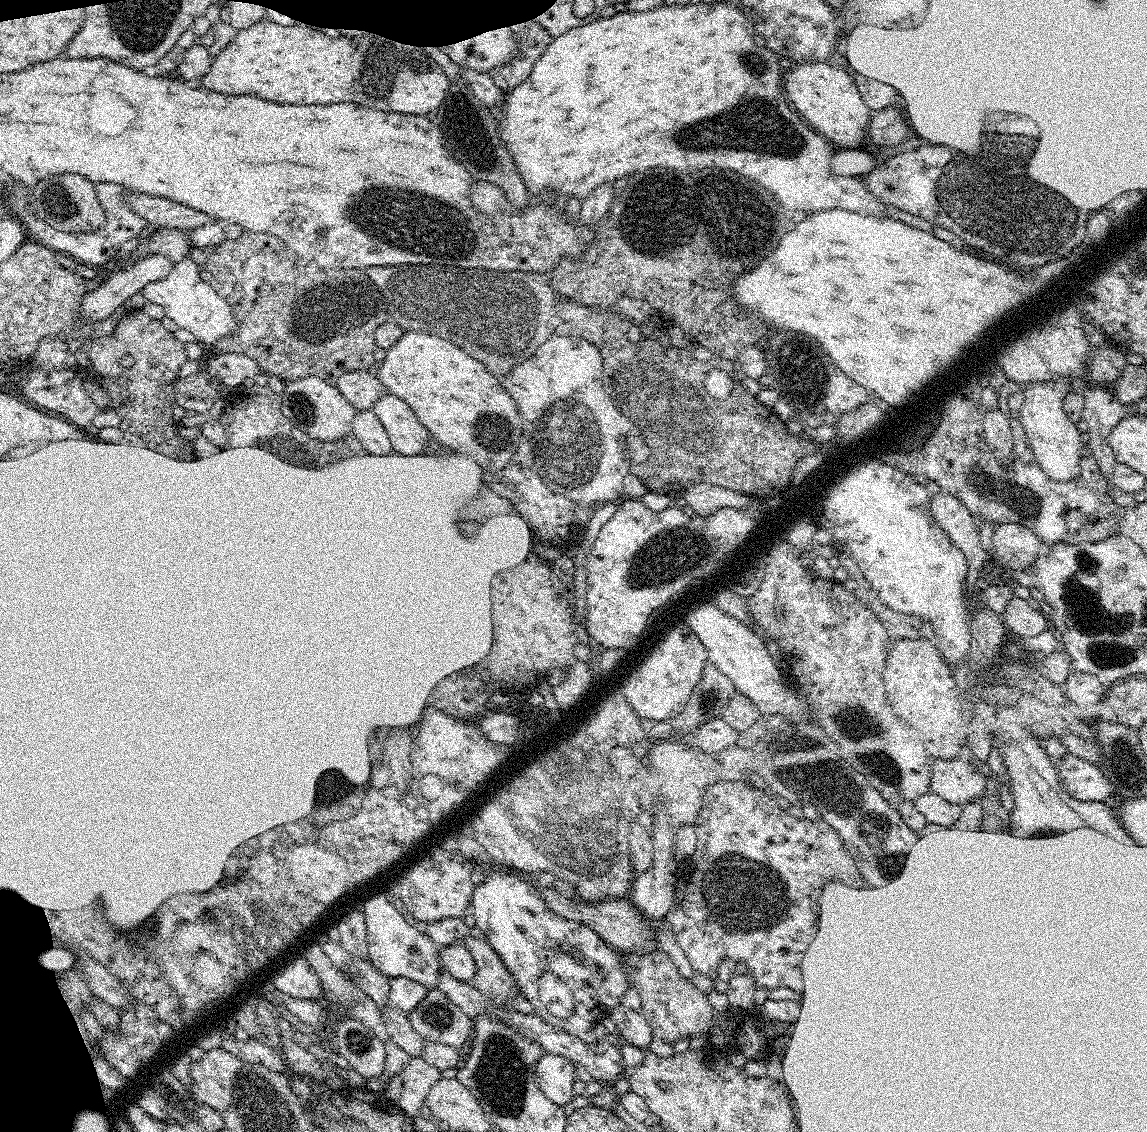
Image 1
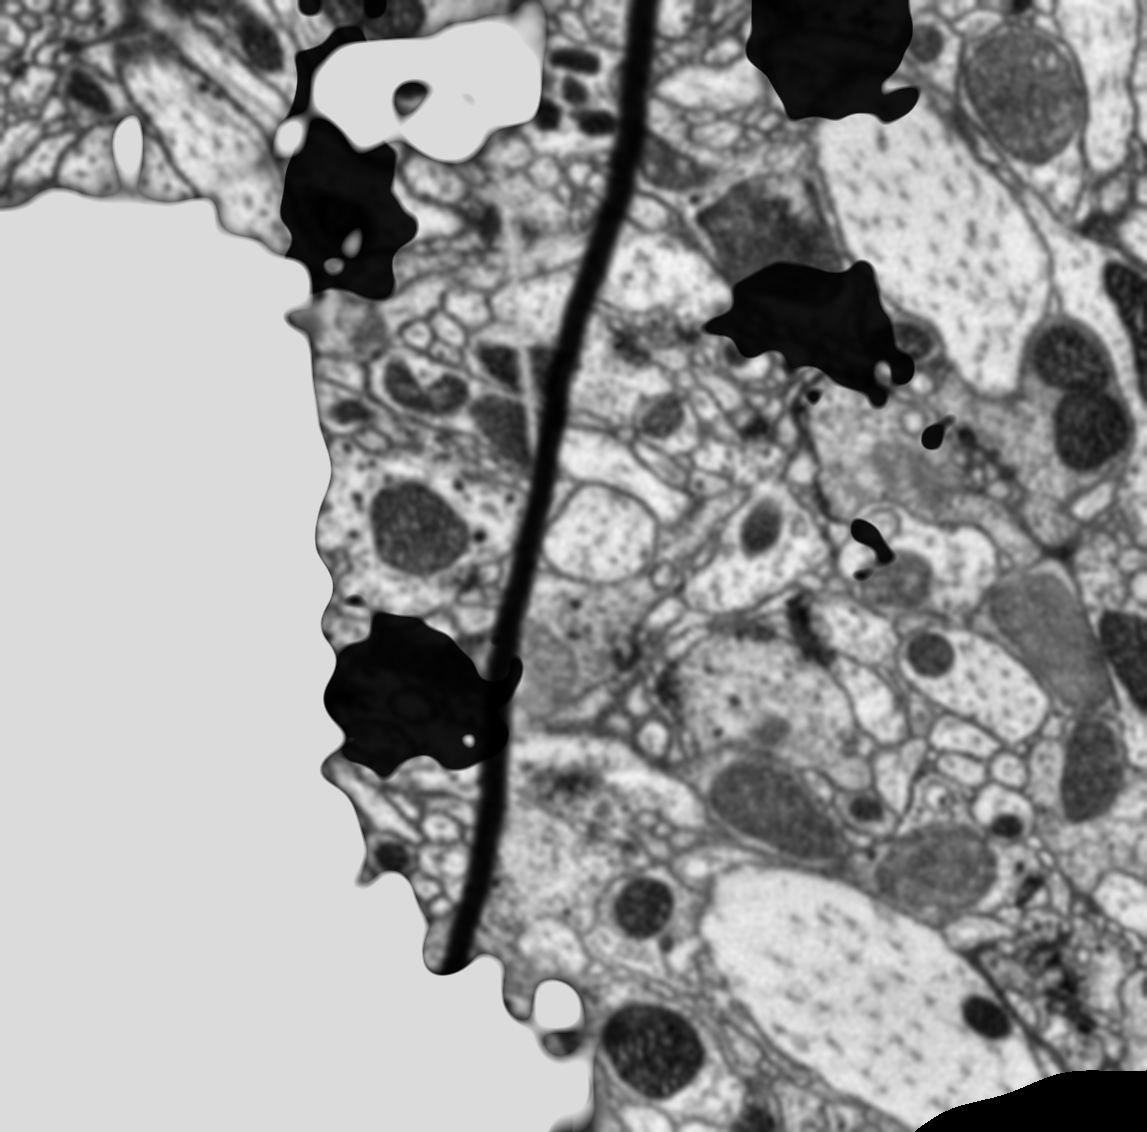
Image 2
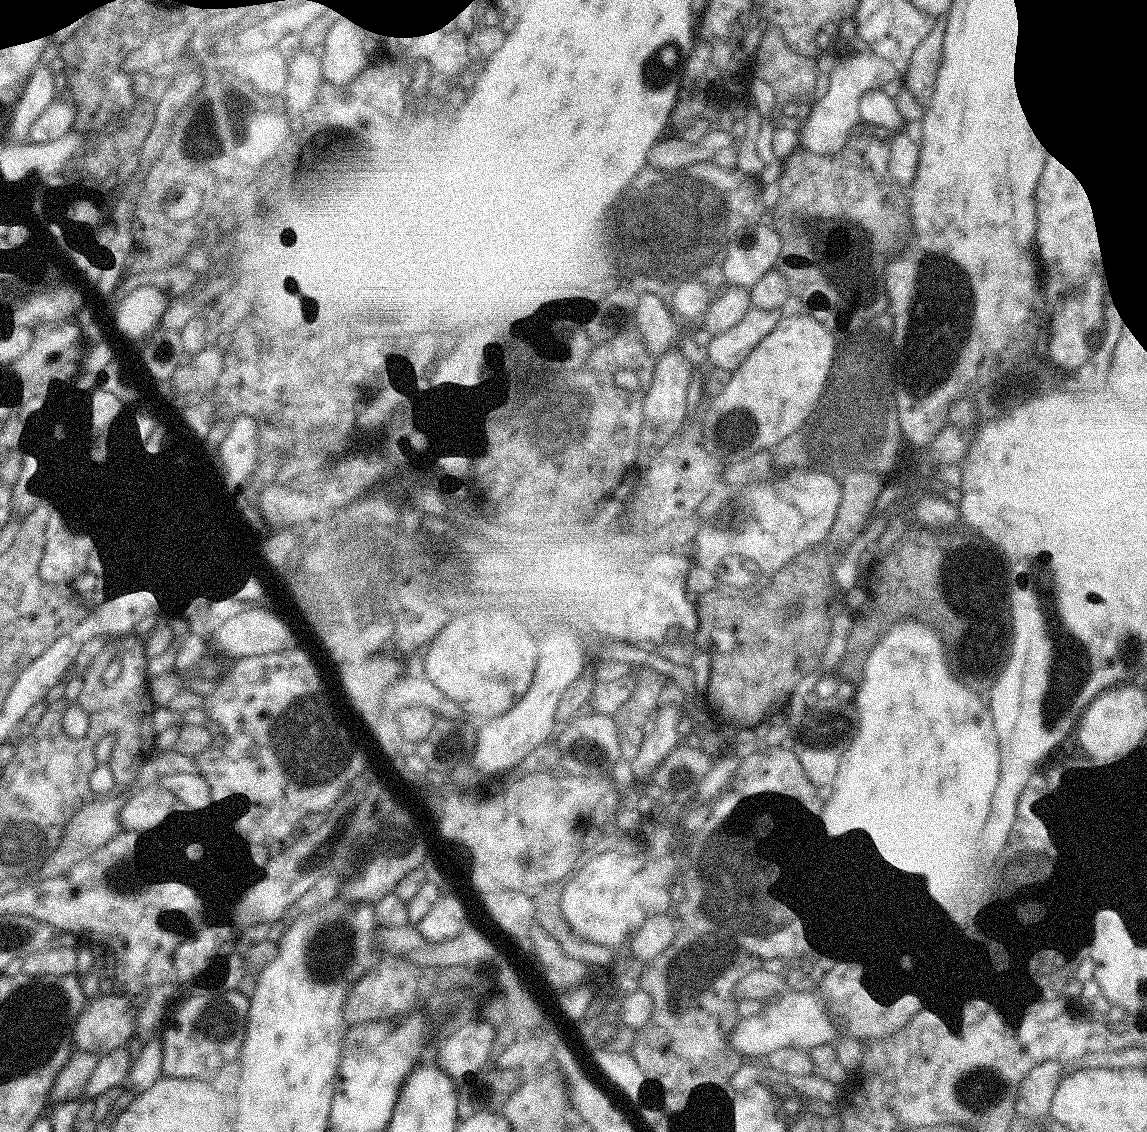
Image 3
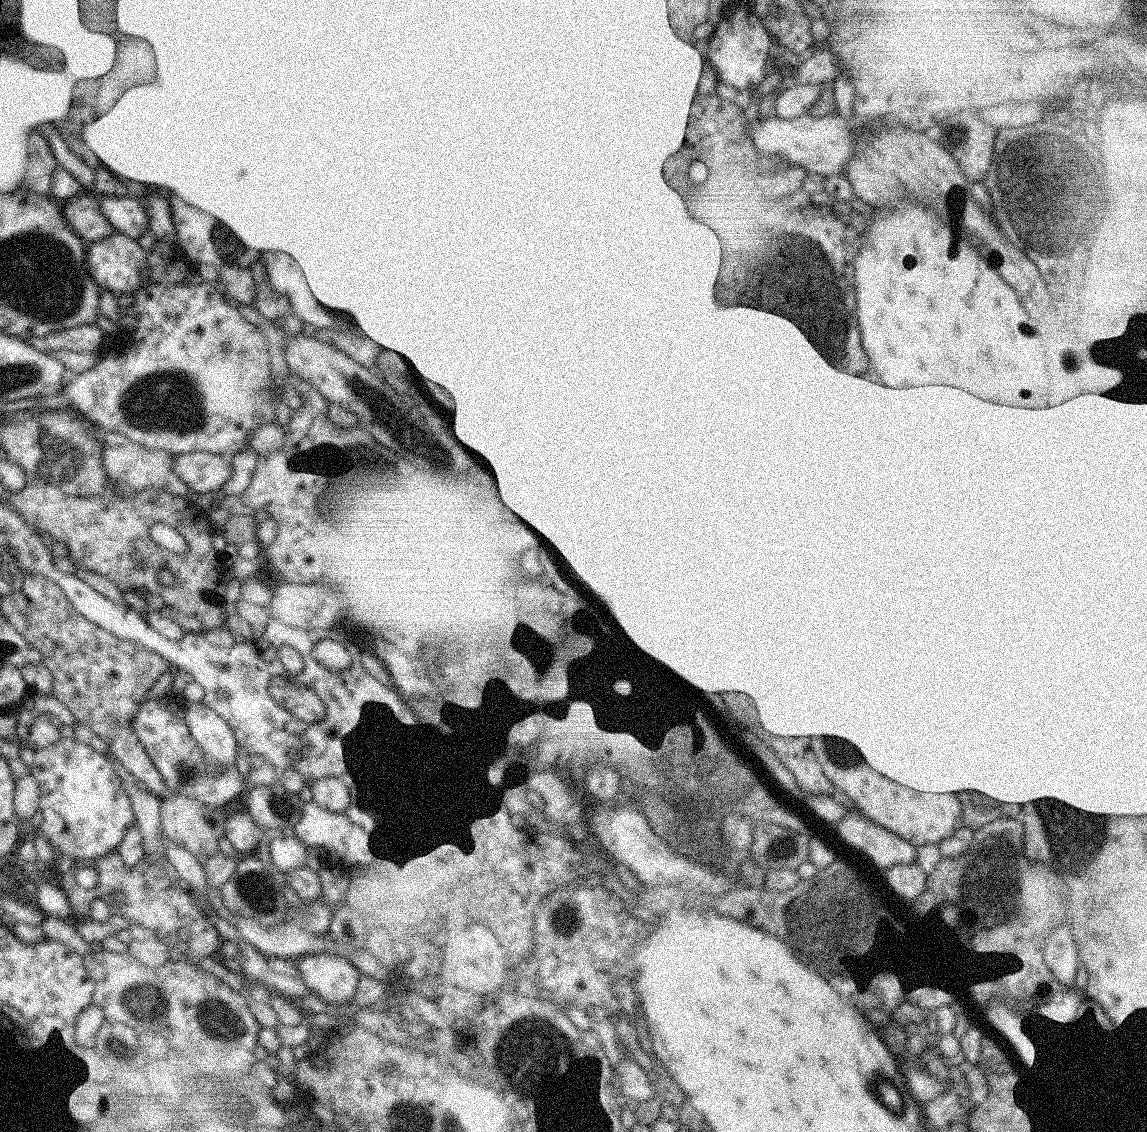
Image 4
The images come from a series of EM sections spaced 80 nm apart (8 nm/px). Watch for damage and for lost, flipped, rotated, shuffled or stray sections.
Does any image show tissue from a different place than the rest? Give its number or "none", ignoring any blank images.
none

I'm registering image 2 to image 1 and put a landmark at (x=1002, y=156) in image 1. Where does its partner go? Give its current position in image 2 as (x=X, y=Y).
(x=1061, y=87)

